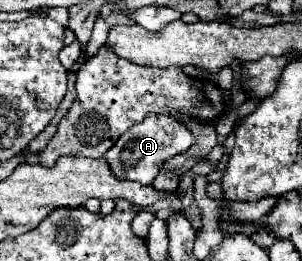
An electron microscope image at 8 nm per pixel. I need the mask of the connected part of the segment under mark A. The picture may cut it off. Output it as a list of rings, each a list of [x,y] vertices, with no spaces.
[[[153,114],[145,116],[141,124],[131,126],[105,154],[105,158],[119,180],[135,180],[141,184],[151,184],[169,158],[187,152],[193,144],[195,136],[181,122],[177,122],[167,114]]]

